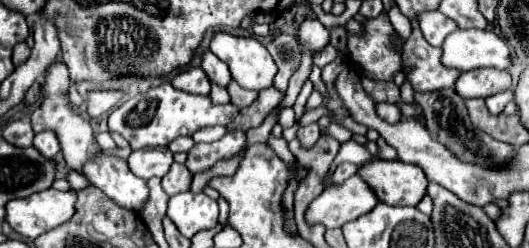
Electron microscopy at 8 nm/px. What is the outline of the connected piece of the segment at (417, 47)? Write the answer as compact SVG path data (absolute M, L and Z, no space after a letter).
M416 26L410 38L404 42L402 54L402 66L408 68L404 74L406 80L412 84L414 92L432 92L454 86L460 70L442 66L440 54L442 50L430 46Z

